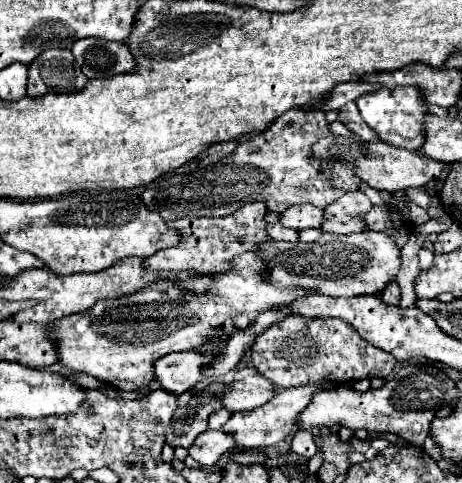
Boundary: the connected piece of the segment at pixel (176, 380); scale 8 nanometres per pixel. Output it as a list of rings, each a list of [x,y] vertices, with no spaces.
[[[180,351],[180,353],[168,353],[156,361],[156,383],[174,393],[186,393],[194,389],[194,385],[204,377],[204,371],[208,365],[214,365],[214,361],[220,357],[220,353],[198,353],[198,351]]]

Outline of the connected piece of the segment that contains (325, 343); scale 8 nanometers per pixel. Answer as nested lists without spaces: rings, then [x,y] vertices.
[[[288,315],[282,322],[268,327],[260,333],[250,347],[252,363],[270,381],[278,387],[294,387],[318,377],[336,377],[338,381],[346,379],[362,379],[368,375],[386,377],[392,373],[396,359],[374,345],[368,345],[352,325],[342,321],[340,317],[320,317],[306,319],[298,315]]]

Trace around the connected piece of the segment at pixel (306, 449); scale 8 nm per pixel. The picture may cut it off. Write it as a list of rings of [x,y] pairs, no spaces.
[[[302,429],[296,431],[296,435],[292,437],[292,451],[310,459],[316,453],[314,435],[310,431],[302,431]]]

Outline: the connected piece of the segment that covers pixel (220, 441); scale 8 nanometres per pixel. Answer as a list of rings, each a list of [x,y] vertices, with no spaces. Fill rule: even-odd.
[[[208,429],[208,431],[200,433],[200,437],[196,437],[196,441],[188,449],[188,453],[192,455],[192,459],[198,465],[212,467],[214,463],[218,463],[220,455],[232,447],[234,447],[234,435],[232,433],[226,433],[222,429]]]

